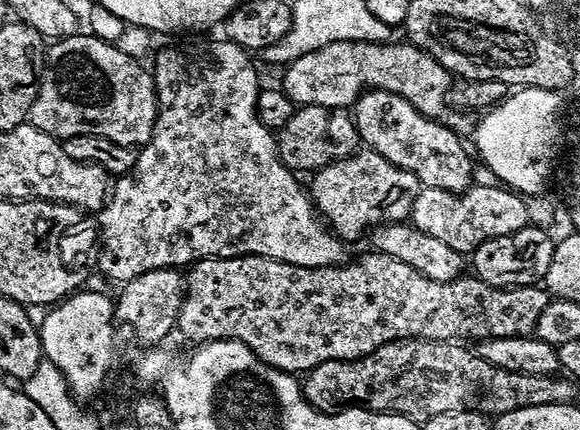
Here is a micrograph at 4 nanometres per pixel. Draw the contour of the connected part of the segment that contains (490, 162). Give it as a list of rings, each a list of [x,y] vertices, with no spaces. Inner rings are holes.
[[[524,87],[507,95],[483,114],[474,131],[477,158],[486,163],[499,184],[523,197],[541,196],[546,191],[554,154],[558,151],[558,134],[562,131],[562,98],[556,91]]]

